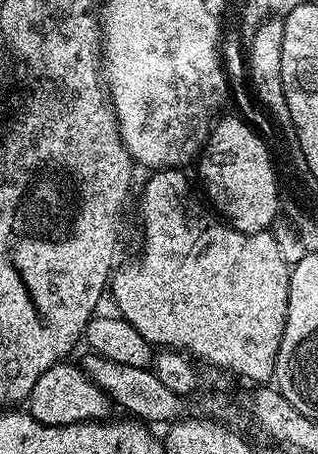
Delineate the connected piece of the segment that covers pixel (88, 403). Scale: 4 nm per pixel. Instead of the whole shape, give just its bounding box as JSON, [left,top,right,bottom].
[25,360,113,426]

